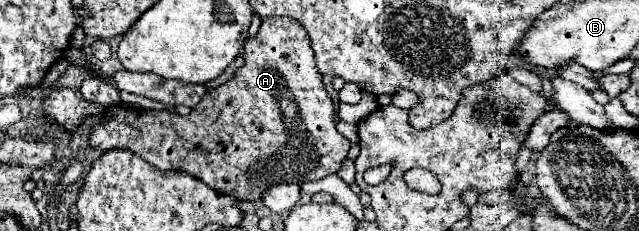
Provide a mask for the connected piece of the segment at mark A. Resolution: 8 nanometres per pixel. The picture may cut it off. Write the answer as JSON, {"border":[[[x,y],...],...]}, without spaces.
{"border":[[[290,16],[264,18],[258,34],[244,44],[244,66],[236,70],[230,82],[206,92],[188,116],[178,116],[170,110],[138,110],[126,102],[118,102],[102,112],[100,122],[90,130],[88,144],[96,154],[130,150],[156,170],[188,172],[218,194],[234,196],[240,202],[256,202],[276,184],[302,184],[334,174],[350,148],[350,140],[336,130],[334,104],[324,90],[322,74],[316,68],[308,32]]]}

